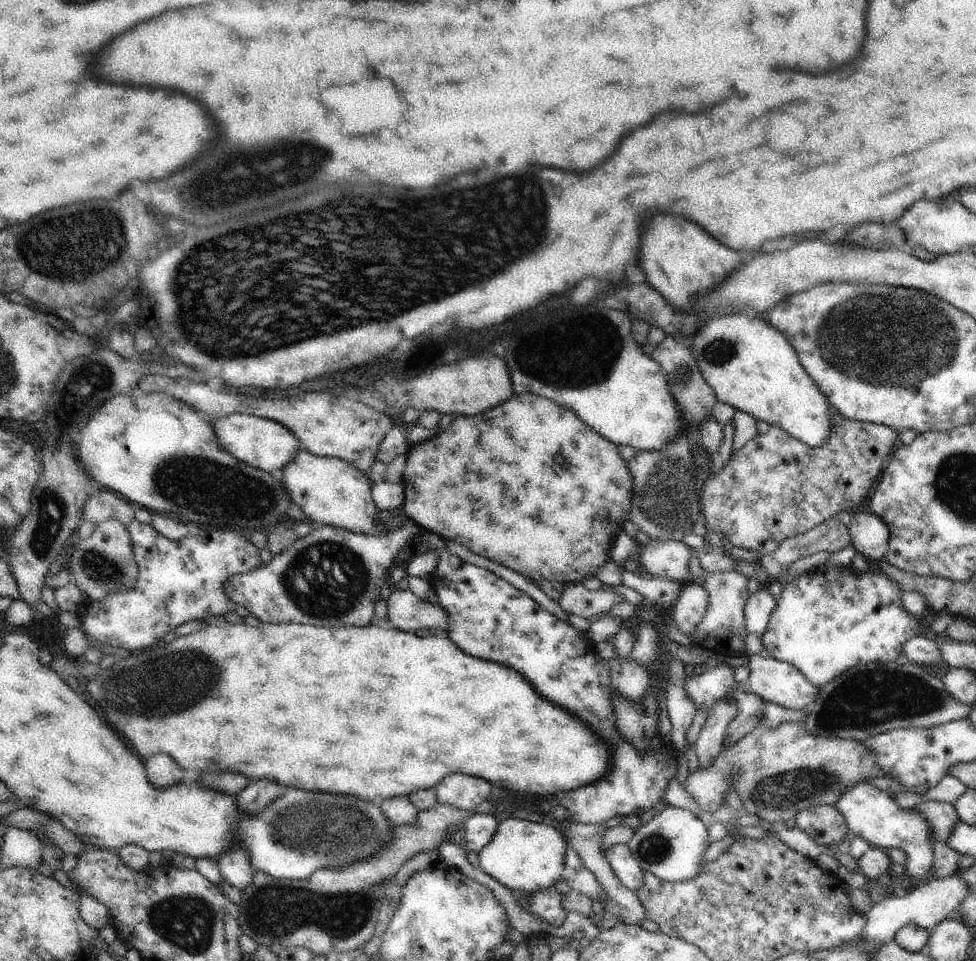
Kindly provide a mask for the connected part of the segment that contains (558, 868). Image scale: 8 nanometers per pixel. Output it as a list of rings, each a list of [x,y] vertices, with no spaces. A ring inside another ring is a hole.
[[[508,818],[498,823],[490,844],[479,854],[480,869],[515,892],[541,893],[560,881],[566,866],[566,840],[546,823]]]

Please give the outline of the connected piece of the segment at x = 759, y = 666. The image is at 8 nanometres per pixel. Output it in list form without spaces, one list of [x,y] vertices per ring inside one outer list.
[[[759,654],[748,656],[744,660],[747,661],[750,668],[748,679],[745,680],[742,686],[746,692],[755,693],[760,698],[764,698],[765,701],[771,701],[780,706],[786,706],[786,708],[794,708],[794,710],[800,710],[800,708],[809,705],[812,706],[816,700],[820,689],[812,686],[806,680],[806,676],[798,668],[794,668],[792,664],[780,662],[772,656],[763,658]]]

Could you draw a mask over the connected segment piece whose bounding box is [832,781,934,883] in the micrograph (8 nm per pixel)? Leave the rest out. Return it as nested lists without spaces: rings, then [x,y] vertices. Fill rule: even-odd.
[[[856,782],[854,786],[846,788],[840,798],[832,804],[838,808],[838,812],[844,816],[848,830],[853,837],[861,837],[867,840],[872,847],[880,849],[898,848],[906,852],[904,871],[906,876],[916,883],[925,883],[930,878],[930,868],[934,862],[932,834],[934,832],[928,824],[925,816],[920,812],[906,810],[884,790],[878,790],[872,784]]]

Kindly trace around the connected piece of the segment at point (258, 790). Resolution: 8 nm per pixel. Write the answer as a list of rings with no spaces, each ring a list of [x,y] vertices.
[[[260,778],[256,782],[250,782],[250,786],[240,792],[238,808],[246,814],[260,814],[262,810],[268,808],[268,804],[276,800],[276,796],[282,796],[282,794],[284,790],[280,784],[276,784],[270,778],[268,780]]]

